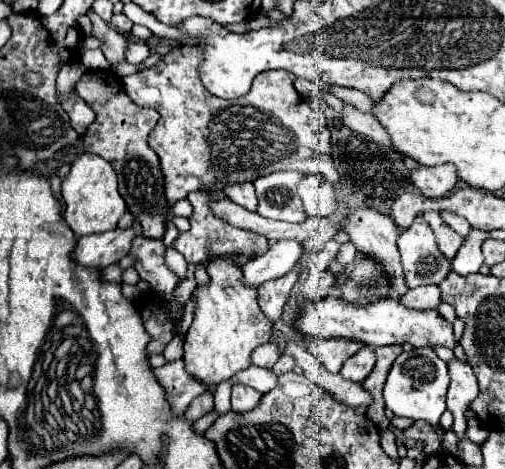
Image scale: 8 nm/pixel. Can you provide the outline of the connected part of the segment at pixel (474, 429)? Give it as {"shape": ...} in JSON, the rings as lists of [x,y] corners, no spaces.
{"shape":[[[471,409],[465,413],[467,419],[466,437],[478,445],[482,445],[488,439],[488,429],[484,429],[484,425],[480,421],[476,421],[476,416]]]}

